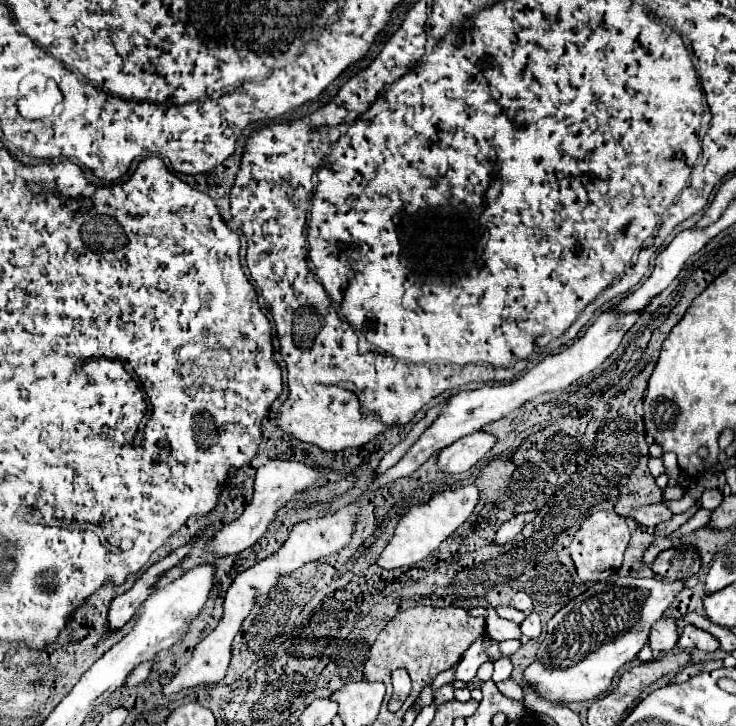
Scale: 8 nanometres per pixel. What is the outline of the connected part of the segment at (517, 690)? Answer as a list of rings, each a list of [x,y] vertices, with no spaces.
[[[506,679],[506,681],[498,683],[498,689],[500,689],[506,697],[512,697],[512,699],[522,701],[522,687],[520,687],[518,683],[514,683],[512,679]]]

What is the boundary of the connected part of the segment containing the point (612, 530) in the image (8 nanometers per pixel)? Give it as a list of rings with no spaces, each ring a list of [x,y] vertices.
[[[598,511],[590,515],[580,525],[570,545],[570,555],[574,559],[580,579],[596,583],[596,581],[606,581],[608,577],[612,577],[622,565],[622,555],[624,555],[628,541],[630,541],[630,527],[624,517],[620,517],[614,511]]]

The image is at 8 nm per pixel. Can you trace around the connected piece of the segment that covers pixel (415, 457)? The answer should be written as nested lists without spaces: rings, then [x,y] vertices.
[[[608,309],[594,321],[594,325],[588,327],[588,331],[580,339],[574,341],[574,345],[566,347],[562,353],[544,357],[538,365],[528,369],[522,377],[518,377],[518,379],[514,379],[510,383],[484,385],[484,387],[474,389],[474,391],[460,391],[460,393],[452,395],[450,397],[450,405],[440,413],[440,417],[434,421],[434,425],[430,425],[430,429],[426,429],[426,433],[422,433],[422,437],[414,443],[414,447],[410,447],[410,451],[402,457],[402,461],[398,461],[398,465],[388,469],[382,477],[374,479],[370,483],[370,489],[376,489],[376,487],[386,485],[386,483],[390,483],[394,479],[412,475],[432,453],[452,445],[454,441],[458,441],[460,437],[466,437],[468,433],[482,431],[482,427],[488,425],[488,423],[494,423],[494,421],[498,421],[502,417],[508,417],[514,409],[522,407],[524,403],[528,403],[528,401],[532,401],[532,399],[536,399],[540,395],[570,387],[574,381],[582,379],[586,373],[590,373],[596,367],[600,367],[606,361],[606,357],[610,357],[616,351],[616,347],[622,341],[624,333],[634,325],[638,315],[640,313],[614,315],[612,309]]]

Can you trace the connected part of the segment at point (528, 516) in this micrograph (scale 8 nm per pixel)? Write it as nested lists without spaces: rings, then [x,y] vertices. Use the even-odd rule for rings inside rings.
[[[522,513],[522,515],[512,517],[510,521],[504,523],[504,527],[498,529],[498,533],[496,533],[496,537],[494,537],[494,543],[496,543],[496,545],[504,545],[504,543],[512,541],[512,539],[522,531],[522,527],[524,527],[526,523],[530,523],[534,517],[536,517],[536,513]]]

